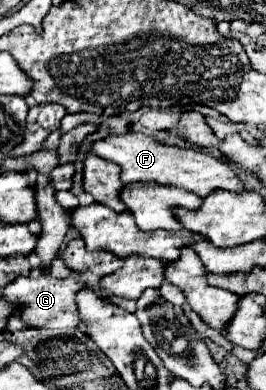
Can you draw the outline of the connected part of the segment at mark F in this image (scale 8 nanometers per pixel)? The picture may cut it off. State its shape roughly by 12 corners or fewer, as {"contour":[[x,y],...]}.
{"contour":[[143,133],[109,135],[91,153],[121,165],[123,183],[201,197],[245,191],[209,153]]}

